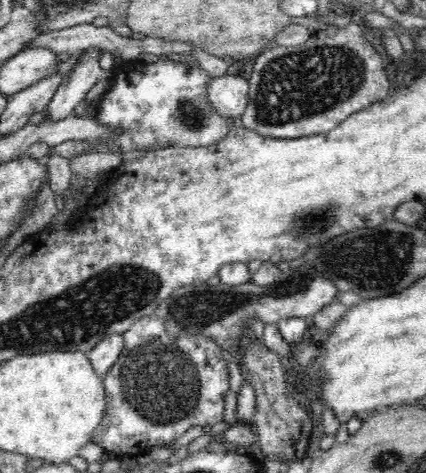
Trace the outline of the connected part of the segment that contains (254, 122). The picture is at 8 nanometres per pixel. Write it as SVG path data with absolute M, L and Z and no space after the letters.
M356 18L345 27L331 24L312 33L303 45L283 47L271 44L259 52L251 60L248 102L241 115L241 126L269 138L305 138L329 133L355 111L363 111L364 107L385 99L391 91L388 66L380 50L365 40L362 29L363 25Z

